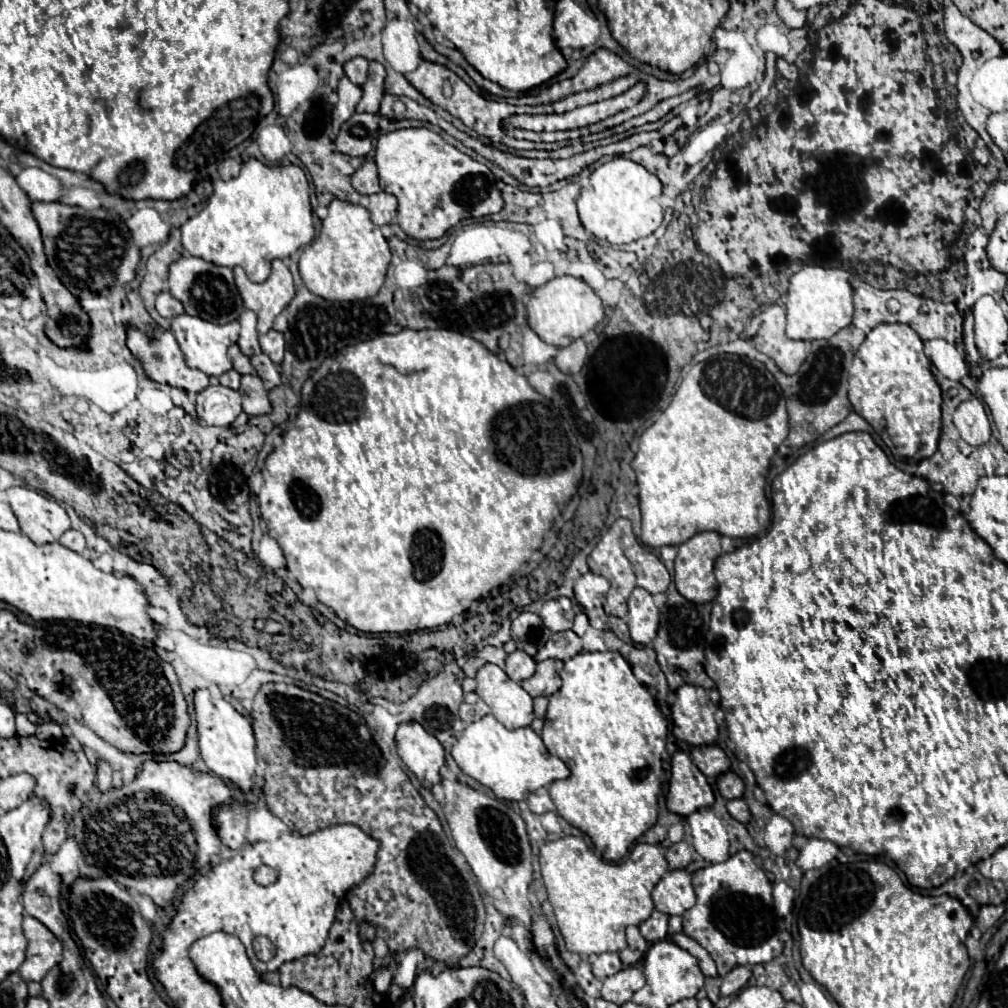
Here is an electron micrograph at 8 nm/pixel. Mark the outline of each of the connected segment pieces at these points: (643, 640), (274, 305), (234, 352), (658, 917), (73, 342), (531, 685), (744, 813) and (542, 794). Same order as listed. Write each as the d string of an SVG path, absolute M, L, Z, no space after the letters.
M635 588L627 600L629 612L625 616L625 622L631 632L631 640L637 644L649 644L657 634L659 624L659 610L653 602L653 596L643 590Z
M273 260L271 276L261 284L251 282L239 266L233 268L233 274L245 308L257 314L257 330L259 334L265 334L267 330L271 330L275 316L283 308L287 308L287 304L295 296L295 286L289 268L281 260Z
M233 344L227 354L229 354L231 362L233 362L233 368L235 368L239 374L255 374L255 368L251 366L249 358L247 358L245 354L241 354L241 350L239 350L237 344Z
M653 910L653 914L643 922L639 924L639 932L641 936L647 940L647 942L659 942L659 940L665 940L667 938L667 914L659 912L659 910Z
M33 258L33 272L39 280L39 290L43 296L43 302L47 306L47 324L45 324L45 334L51 342L55 342L59 348L75 348L83 342L87 342L87 332L89 332L89 316L85 310L79 306L79 300L59 282L57 274L49 268L47 258Z
M543 660L537 662L537 670L531 678L523 680L521 686L535 698L535 696L551 696L559 690L561 678L559 672L563 668L561 660Z
M743 798L727 800L727 810L729 810L729 814L731 814L735 820L739 820L741 824L747 824L747 822L749 822L749 818L751 818L749 808L747 808L747 804L745 804L745 800L743 800Z
M539 788L539 790L531 792L527 796L527 804L529 804L529 810L535 814L545 814L549 810L555 810L555 804L553 804L547 788Z

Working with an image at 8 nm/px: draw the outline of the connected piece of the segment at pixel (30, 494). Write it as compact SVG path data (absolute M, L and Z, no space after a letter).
M9 488L7 500L19 520L19 528L35 544L49 544L71 528L67 512L51 498L31 488Z

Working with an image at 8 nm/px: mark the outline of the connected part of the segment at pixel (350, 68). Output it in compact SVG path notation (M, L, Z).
M353 58L345 64L345 76L357 84L357 86L363 86L365 80L367 80L367 66L369 62L365 58Z

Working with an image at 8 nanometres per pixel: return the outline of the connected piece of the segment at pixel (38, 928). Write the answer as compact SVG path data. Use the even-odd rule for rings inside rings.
M33 916L23 918L23 934L27 938L25 962L19 966L19 974L25 982L39 982L61 960L61 942Z

